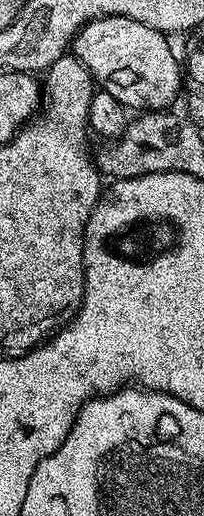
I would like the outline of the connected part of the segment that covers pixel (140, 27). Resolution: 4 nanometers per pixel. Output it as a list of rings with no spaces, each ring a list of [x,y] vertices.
[[[107,16],[88,22],[75,35],[71,53],[89,69],[94,83],[104,88],[111,96],[115,96],[115,100],[119,100],[122,106],[126,108],[134,106],[134,111],[137,112],[152,112],[172,107],[171,104],[176,100],[177,93],[180,95],[183,90],[183,66],[180,61],[177,63],[169,42],[170,39],[166,35],[160,34],[155,28],[147,28],[147,24],[139,20],[131,20],[123,16]]]

